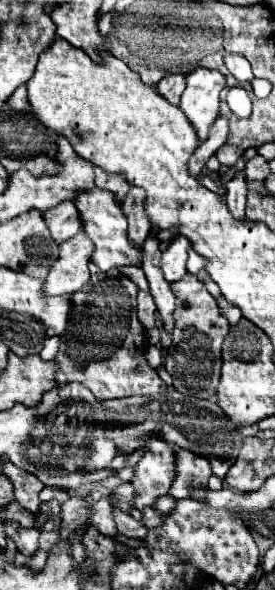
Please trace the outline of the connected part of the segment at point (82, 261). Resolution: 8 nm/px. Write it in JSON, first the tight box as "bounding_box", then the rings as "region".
{"bounding_box":[44,232,92,296],"region":[[[78,232],[70,240],[60,244],[60,258],[52,264],[50,276],[44,282],[46,296],[70,296],[82,290],[90,282],[90,258],[92,258],[92,240]]]}

